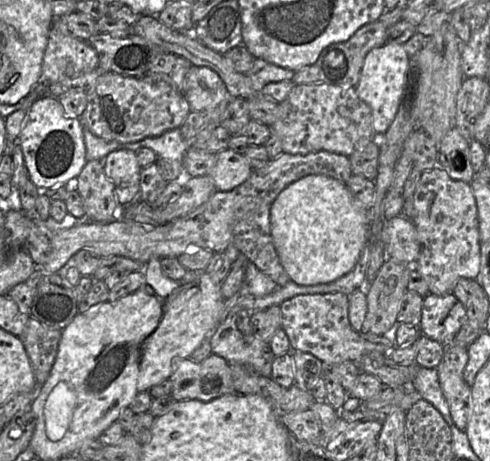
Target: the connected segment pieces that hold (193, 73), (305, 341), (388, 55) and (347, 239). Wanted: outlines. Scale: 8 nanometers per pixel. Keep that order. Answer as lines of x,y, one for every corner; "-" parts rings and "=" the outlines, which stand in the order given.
195,65
185,75
183,95
190,112
213,109
230,98
226,85
214,70
=
314,293
296,295
282,302
281,329
289,339
292,351
310,353
327,368
343,361
358,363
362,356
372,351
388,354
395,347
392,334
375,335
355,331
349,322
348,296
342,293
=
386,42
382,46
373,48
366,55
355,86
358,97
364,101
371,110
372,127
375,135
382,135
392,123
400,103
409,56
403,45
=
307,175
291,183
285,189
283,189
271,205
270,224
271,235
279,260
286,273
288,274
289,278
298,285
316,285
321,283
328,283
347,274
354,268
363,248
367,246
370,242
368,211
361,209
361,207
358,206
357,203
353,200
352,195
346,186
346,183
342,183
325,175

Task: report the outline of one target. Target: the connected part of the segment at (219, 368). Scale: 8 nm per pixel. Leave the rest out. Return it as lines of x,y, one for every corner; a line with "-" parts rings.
212,353
200,363
195,363
189,358
181,360
169,380
170,395
176,401
210,401
221,395
235,393
231,365

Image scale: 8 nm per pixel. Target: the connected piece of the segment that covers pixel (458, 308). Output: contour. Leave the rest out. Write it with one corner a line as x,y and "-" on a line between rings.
428,294
423,298
421,319
418,325
420,333
445,347
466,321
465,306
453,295

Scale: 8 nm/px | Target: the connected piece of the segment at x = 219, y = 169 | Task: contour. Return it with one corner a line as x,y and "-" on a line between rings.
231,149
216,154
210,177
218,191
231,191
245,182
252,172
247,158

